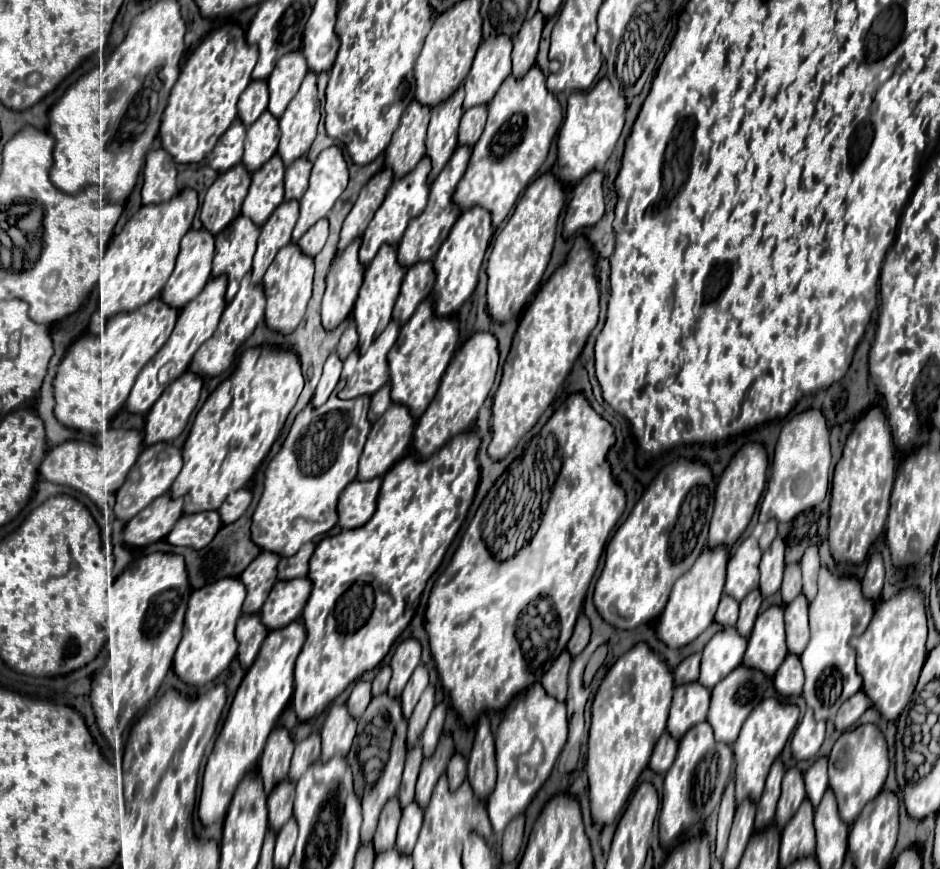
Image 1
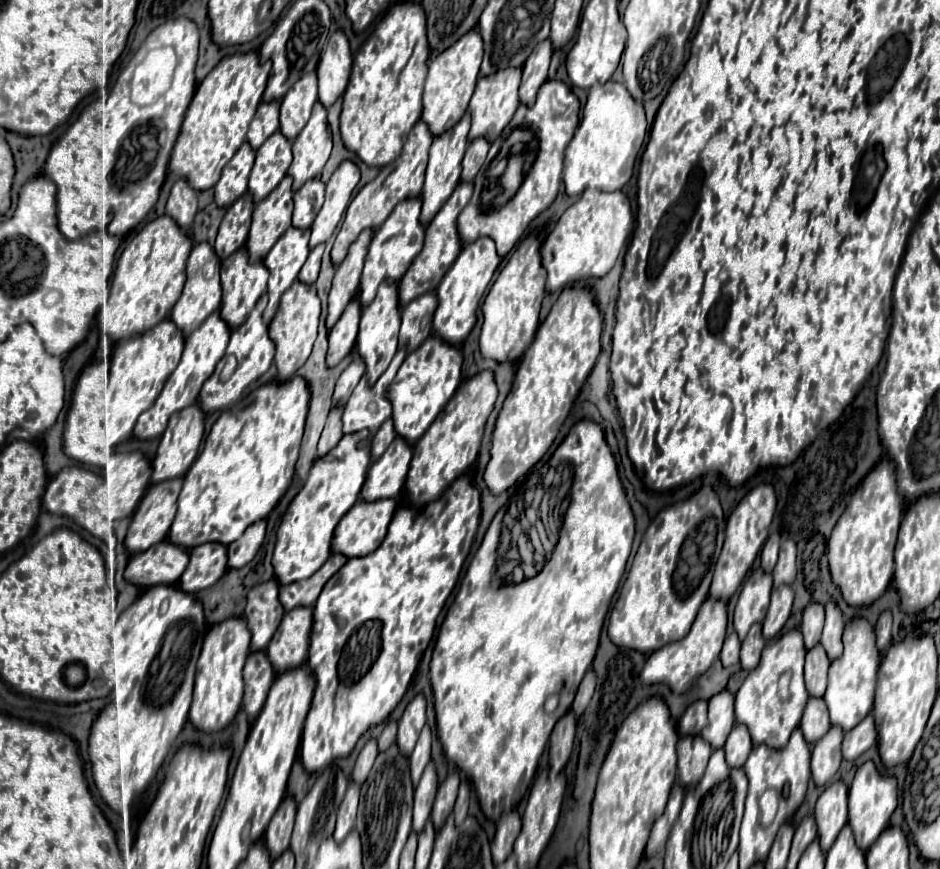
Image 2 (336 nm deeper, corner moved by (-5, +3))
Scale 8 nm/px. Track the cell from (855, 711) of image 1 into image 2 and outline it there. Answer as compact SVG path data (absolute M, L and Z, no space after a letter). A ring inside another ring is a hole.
M869 713L859 725L855 725L851 731L845 733L845 737L843 737L843 757L853 761L855 757L859 757L863 751L873 747L875 743L877 743L877 729L875 729L873 715Z

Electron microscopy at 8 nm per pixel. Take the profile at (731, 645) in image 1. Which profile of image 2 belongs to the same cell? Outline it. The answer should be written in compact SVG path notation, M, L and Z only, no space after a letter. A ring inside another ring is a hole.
M723 689L715 693L709 699L709 713L707 713L707 727L701 731L701 737L711 743L713 749L723 747L725 739L735 723L735 713L733 713L733 693Z

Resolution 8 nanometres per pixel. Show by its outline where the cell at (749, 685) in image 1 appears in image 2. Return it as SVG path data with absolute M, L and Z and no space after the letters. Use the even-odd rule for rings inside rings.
M737 723L733 725L723 749L725 749L729 767L741 767L747 761L751 749L753 749L753 741L751 741L745 725L737 725Z

